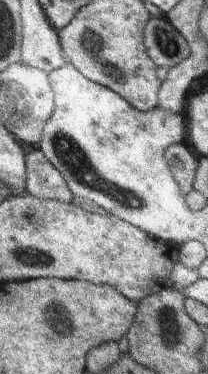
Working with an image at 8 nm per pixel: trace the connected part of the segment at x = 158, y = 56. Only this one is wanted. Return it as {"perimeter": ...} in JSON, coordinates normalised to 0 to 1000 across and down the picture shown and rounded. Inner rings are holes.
{"perimeter":[[[726,45],[688,80],[702,144],[755,182],[856,174],[909,152],[909,123],[885,99],[798,53]]]}

